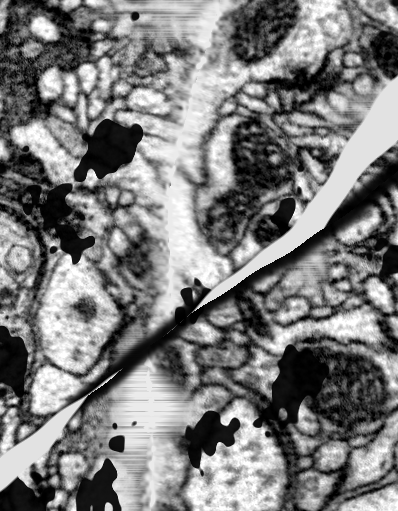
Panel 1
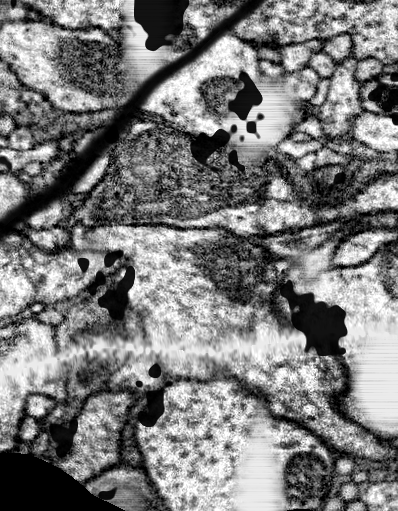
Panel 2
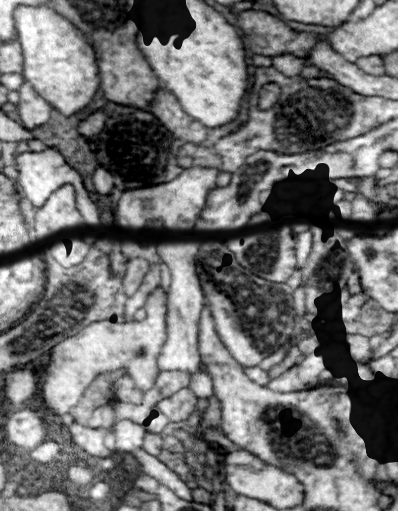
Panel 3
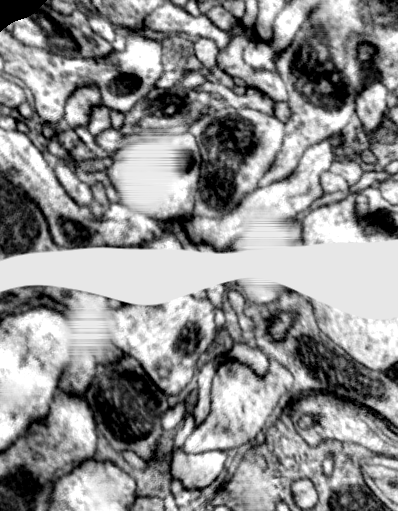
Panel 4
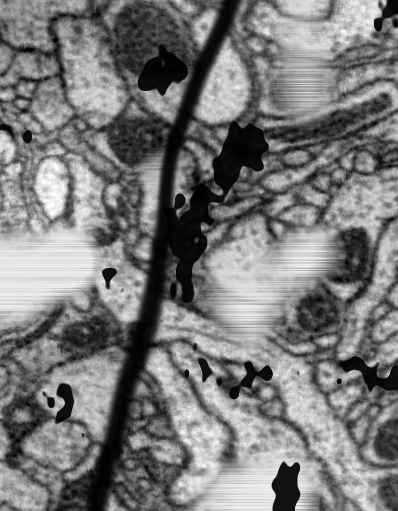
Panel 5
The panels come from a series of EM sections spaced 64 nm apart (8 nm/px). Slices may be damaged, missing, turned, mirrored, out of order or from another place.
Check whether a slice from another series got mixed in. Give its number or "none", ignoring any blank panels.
2

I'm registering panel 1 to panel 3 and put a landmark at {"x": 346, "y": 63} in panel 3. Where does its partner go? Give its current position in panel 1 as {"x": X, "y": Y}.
{"x": 394, "y": 441}

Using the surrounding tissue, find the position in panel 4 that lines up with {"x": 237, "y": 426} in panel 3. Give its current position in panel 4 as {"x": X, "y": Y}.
{"x": 333, "y": 114}

